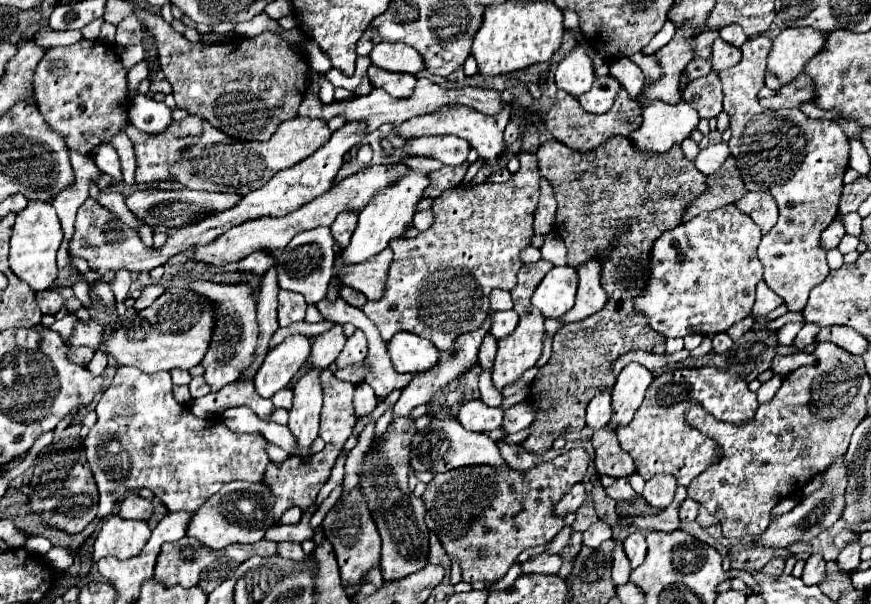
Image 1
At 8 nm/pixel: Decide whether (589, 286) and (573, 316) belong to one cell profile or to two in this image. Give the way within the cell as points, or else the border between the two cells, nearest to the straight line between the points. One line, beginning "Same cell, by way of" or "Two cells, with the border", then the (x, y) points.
Same cell, by way of (581, 301)

